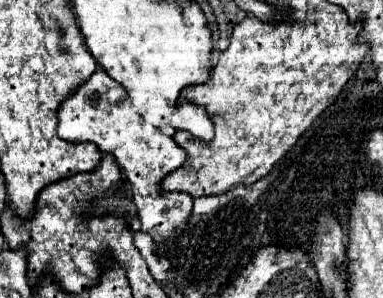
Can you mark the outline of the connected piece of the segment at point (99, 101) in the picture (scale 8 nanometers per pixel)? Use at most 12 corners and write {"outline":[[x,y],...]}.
{"outline":[[97,68],[59,138],[111,152],[155,252],[185,248],[193,198],[161,190],[187,154]]}

